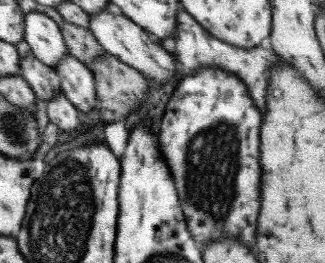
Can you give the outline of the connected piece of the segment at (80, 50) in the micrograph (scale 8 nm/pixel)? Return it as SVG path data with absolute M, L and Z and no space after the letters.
M66 20L62 23L62 29L71 53L77 56L82 63L90 66L90 68L92 68L92 63L100 55L106 53L104 47L98 42L98 39L90 29Z

